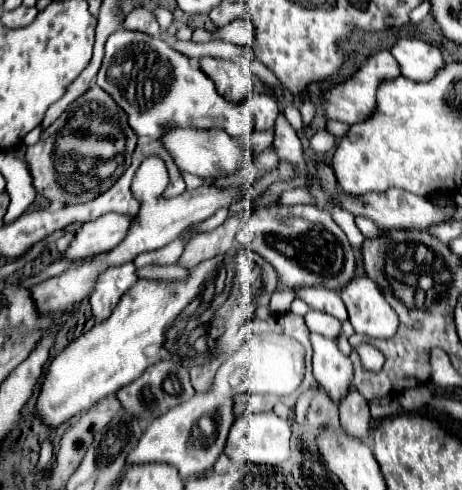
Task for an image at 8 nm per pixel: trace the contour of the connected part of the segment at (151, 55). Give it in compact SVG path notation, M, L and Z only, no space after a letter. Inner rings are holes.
M120 28L108 36L96 84L120 104L128 114L132 130L140 136L160 138L162 132L172 126L220 128L232 136L242 136L252 130L244 104L226 102L218 96L212 80L202 70L194 70L184 54L172 50L160 38L142 32Z

